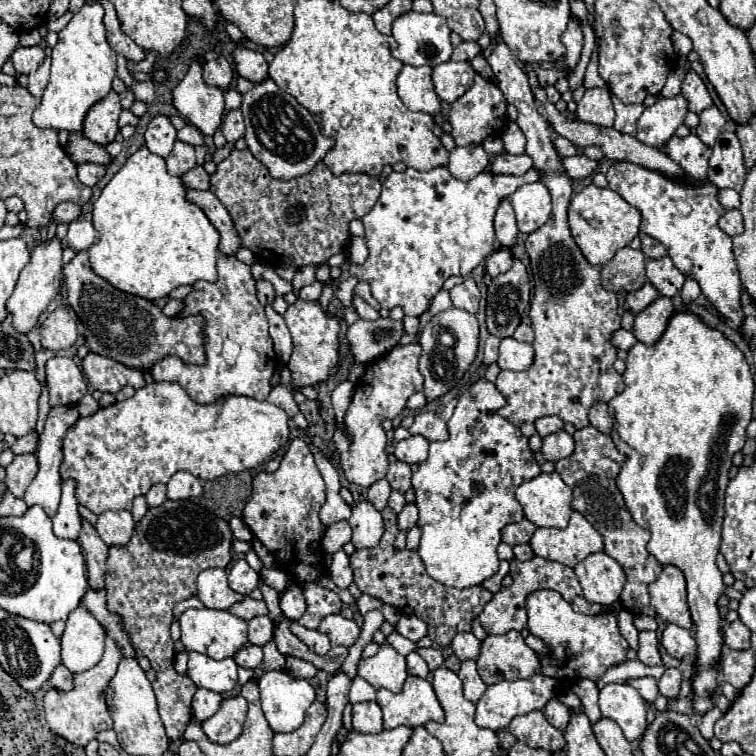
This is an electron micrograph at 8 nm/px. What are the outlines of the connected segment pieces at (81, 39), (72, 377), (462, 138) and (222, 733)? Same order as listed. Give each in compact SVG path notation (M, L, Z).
M84 4L66 28L58 32L58 44L52 50L50 82L42 94L40 106L32 114L38 128L80 132L88 110L112 90L112 80L116 76L116 52L106 42L102 16L104 10L100 4Z
M54 356L46 362L46 384L50 406L76 404L86 394L86 380L72 358Z
M476 74L474 84L468 88L468 92L464 96L460 96L450 110L450 124L452 124L452 138L456 140L458 146L470 146L470 144L480 144L484 138L498 134L504 130L504 126L508 124L506 120L506 106L508 102L504 100L500 88L492 82L482 78L480 74Z
M244 696L222 700L220 710L210 720L202 722L202 730L212 742L228 744L240 736L246 712L248 702L244 700Z

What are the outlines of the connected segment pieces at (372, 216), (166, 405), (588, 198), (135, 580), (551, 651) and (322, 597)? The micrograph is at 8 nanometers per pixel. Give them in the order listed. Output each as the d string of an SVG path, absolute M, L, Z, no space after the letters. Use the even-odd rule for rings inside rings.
M408 168L406 172L392 172L382 184L382 194L378 202L362 218L370 256L362 266L350 264L350 274L370 282L372 296L380 302L380 306L402 306L404 314L422 316L448 276L470 274L494 250L492 220L500 200L510 196L522 184L536 180L540 180L540 176L534 168L528 170L524 176L498 176L492 172L482 172L468 182L454 178L448 168L432 168L428 172Z
M152 382L152 384L146 384L140 390L136 390L136 394L132 398L124 400L124 402L114 402L112 406L100 408L98 412L86 416L86 418L78 418L78 422L66 432L66 438L62 442L64 460L60 464L60 476L62 476L62 480L72 478L76 482L76 492L74 494L76 494L78 504L86 506L94 514L102 514L106 510L130 510L132 500L136 496L146 494L154 484L160 484L160 482L166 484L170 480L170 476L174 476L178 470L186 470L186 472L194 474L200 480L216 480L216 478L220 478L224 474L230 474L230 472L242 472L242 470L258 468L274 452L278 452L278 448L282 448L286 440L288 440L288 416L282 408L278 408L278 406L266 402L266 400L260 402L260 400L254 400L254 398L248 398L248 396L222 396L212 404L198 404L188 396L188 392L178 382Z
M588 184L582 192L578 192L572 198L568 208L568 222L570 222L572 238L576 240L584 258L594 266L604 266L620 248L628 246L632 238L638 236L640 212L614 190Z
M166 500L160 508L152 508L146 516L136 524L136 530L126 546L110 548L108 556L108 570L106 570L106 608L112 614L122 618L122 628L130 636L132 648L136 656L146 656L150 660L152 670L156 672L156 680L152 682L154 694L158 700L160 718L164 722L166 734L170 740L178 740L184 734L184 728L190 720L190 702L194 692L198 690L196 684L186 674L178 674L174 670L174 642L170 638L170 624L172 624L172 608L176 602L186 600L196 594L196 578L206 568L226 568L232 560L232 532L228 522L216 518L214 514L206 512L204 508L196 506L190 500Z
M554 590L532 592L526 600L528 630L532 636L544 640L548 654L540 656L540 674L570 686L576 680L598 680L608 668L626 662L628 642L618 630L618 618L612 610L602 608L600 614L586 616L572 610L572 606Z
M300 438L292 440L282 464L276 472L260 472L252 480L252 498L244 506L242 522L274 556L276 566L296 582L306 598L306 612L298 620L302 626L316 630L320 620L328 614L340 614L342 600L334 590L320 586L320 578L326 574L324 554L314 552L312 544L322 542L326 526L320 520L320 508L326 502L326 484L316 468L314 456L308 444Z

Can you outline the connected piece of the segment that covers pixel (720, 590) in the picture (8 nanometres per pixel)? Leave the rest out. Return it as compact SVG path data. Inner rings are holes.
M676 312L656 344L646 346L636 342L636 346L628 350L626 372L622 378L626 384L624 392L608 402L616 418L612 440L626 456L622 470L616 476L616 484L634 522L648 528L652 534L648 552L660 564L678 566L686 576L688 606L698 642L698 672L692 680L692 690L696 694L694 708L704 714L714 706L712 694L718 688L716 664L722 650L720 628L724 618L718 616L716 600L724 594L724 582L722 572L716 566L716 554L720 548L720 530L724 520L724 492L728 488L732 456L742 450L746 442L746 424L752 420L754 380L744 354L722 332L704 326L698 316L688 312Z

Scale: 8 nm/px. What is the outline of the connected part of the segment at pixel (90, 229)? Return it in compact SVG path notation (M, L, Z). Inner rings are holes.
M78 218L68 224L68 246L74 252L88 250L92 244L96 244L96 240L98 240L98 232L90 220Z

